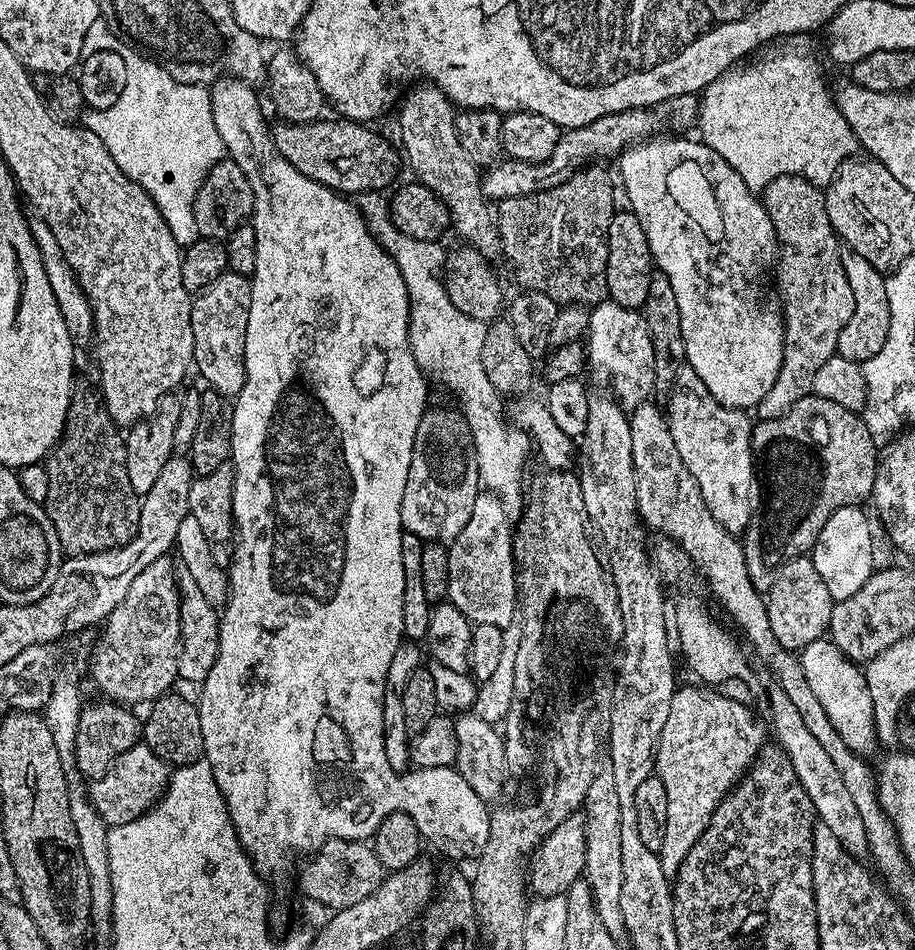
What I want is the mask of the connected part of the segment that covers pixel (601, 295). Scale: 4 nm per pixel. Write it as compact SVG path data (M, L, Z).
M585 166L576 172L569 180L562 182L558 186L554 186L545 192L538 194L530 194L522 198L506 198L499 201L494 208L494 219L496 228L500 232L500 247L502 249L503 259L508 259L512 263L512 272L516 275L516 280L521 285L521 289L529 292L541 292L546 294L552 300L555 300L557 305L585 305L595 306L604 303L609 299L608 287L606 286L606 258L608 257L608 231L610 230L610 222L612 217L618 211L616 205L616 196L612 193L612 180L608 177L608 172L604 166Z

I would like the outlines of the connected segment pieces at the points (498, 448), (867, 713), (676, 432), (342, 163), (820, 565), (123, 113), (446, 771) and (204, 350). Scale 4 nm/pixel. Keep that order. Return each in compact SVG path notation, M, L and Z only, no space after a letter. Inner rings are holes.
M407 276L404 281L408 291L408 341L414 358L421 372L429 377L440 375L441 382L464 403L462 415L472 435L480 483L504 503L509 513L519 513L526 488L524 463L528 460L530 437L510 422L505 403L500 402L501 393L490 382L486 366L482 366L485 321L471 320L450 302L446 276Z
M828 638L810 642L799 653L799 658L802 674L806 674L806 686L810 686L810 690L814 690L818 697L818 702L822 702L826 718L834 722L834 730L842 734L842 742L846 742L850 750L861 754L869 754L868 752L878 748L874 706L870 702L868 683L861 665L842 655L840 649Z
M687 366L681 367L670 395L666 407L668 433L678 446L678 454L682 454L686 470L690 470L698 482L698 490L710 514L714 514L727 532L747 533L748 523L755 518L756 507L760 504L760 488L756 485L758 468L752 450L754 424L748 421L749 413L719 404L710 390L706 390L702 378Z
M321 118L313 124L289 124L287 122L277 123L271 129L273 144L277 148L277 153L294 166L306 178L318 182L324 188L335 188L341 194L359 194L362 192L375 192L387 189L387 184L396 176L396 171L402 164L402 156L399 151L392 149L392 144L384 136L379 136L376 132L371 132L369 125L355 120L337 119L337 124L329 118Z
M860 506L834 510L834 514L830 514L826 526L822 527L818 534L816 545L810 553L810 559L814 562L814 570L818 570L818 578L822 578L826 590L830 590L833 601L845 600L850 598L850 594L862 590L862 586L866 586L866 582L871 578L874 571L874 565L872 565L872 524L868 521L868 516L863 512L864 510Z
M188 96L188 100L123 100L119 97L114 106L85 111L82 124L87 131L102 138L117 166L156 203L176 243L181 246L193 244L198 233L192 203L200 193L206 174L226 156L218 126L211 114L210 96Z
M455 767L397 771L392 780L400 784L400 800L392 800L392 804L384 800L384 813L388 816L405 812L418 826L421 837L452 860L472 862L486 850L486 838L490 838L489 805L470 790L470 782Z
M231 270L222 273L198 293L192 302L192 329L194 330L195 371L204 375L209 389L234 398L244 385L244 343L246 324L250 314L252 285L249 277Z

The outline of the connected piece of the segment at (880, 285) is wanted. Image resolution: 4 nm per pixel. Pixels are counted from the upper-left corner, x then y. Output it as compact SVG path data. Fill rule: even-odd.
M844 250L840 257L847 281L850 282L850 290L854 293L854 314L850 314L850 322L846 322L842 334L838 334L836 355L863 365L865 360L874 358L874 354L882 350L882 344L886 342L886 334L890 330L890 306L886 302L885 277L877 268L870 266L862 254Z

